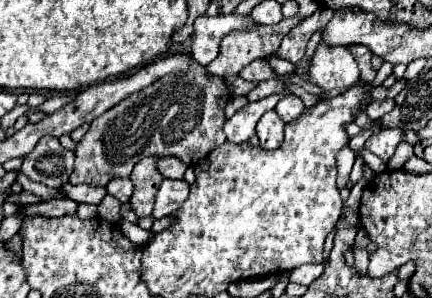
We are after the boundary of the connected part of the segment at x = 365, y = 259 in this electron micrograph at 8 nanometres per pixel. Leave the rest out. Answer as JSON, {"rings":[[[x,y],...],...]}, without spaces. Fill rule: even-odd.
{"rings":[[[351,245],[351,251],[353,251],[353,257],[355,257],[357,271],[361,275],[365,275],[367,273],[367,265],[369,265],[369,253],[365,249],[361,249],[361,247],[355,247],[355,245]]]}

